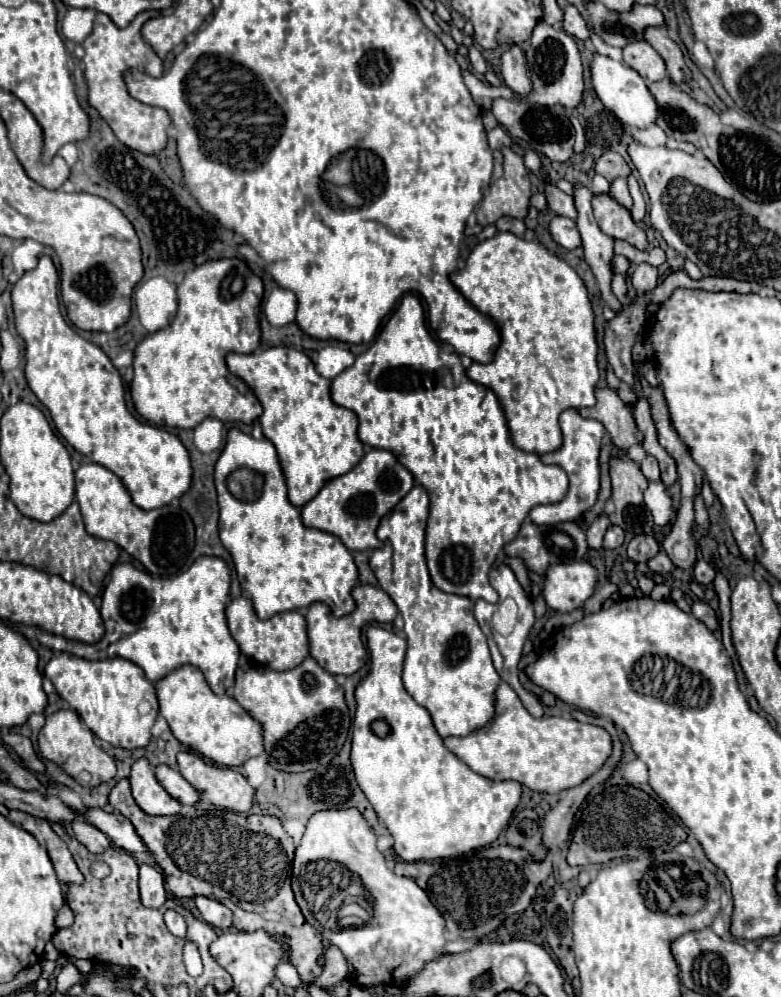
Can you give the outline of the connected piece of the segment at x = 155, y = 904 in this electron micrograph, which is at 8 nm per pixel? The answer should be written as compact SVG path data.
M140 865L140 899L152 909L158 909L168 899L164 875L152 865Z

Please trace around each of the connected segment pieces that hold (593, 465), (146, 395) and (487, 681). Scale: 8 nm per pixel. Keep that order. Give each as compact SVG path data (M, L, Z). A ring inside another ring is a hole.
M566 409L560 415L560 428L563 435L564 444L558 451L546 453L542 455L542 463L554 463L560 465L570 479L570 489L566 493L566 497L560 503L552 503L552 505L538 505L530 511L530 519L536 525L556 525L556 523L564 523L564 521L576 521L582 513L590 511L592 505L596 503L598 497L598 489L600 489L600 465L598 465L598 455L600 455L600 443L602 437L606 433L604 425L594 421L594 419L584 419L578 411L574 409Z
M216 259L216 261L206 261L204 265L196 267L194 271L186 273L182 283L178 285L178 313L174 317L174 321L158 331L158 333L150 333L144 337L144 341L136 347L136 353L134 353L134 379L132 379L132 401L134 401L134 407L136 411L150 423L158 425L158 427L178 427L178 429L194 429L200 421L204 421L206 417L216 417L220 421L242 421L242 423L252 423L256 421L260 415L262 415L262 405L260 401L256 399L256 395L252 393L252 389L236 375L232 375L226 367L226 355L236 351L236 353L252 353L258 343L260 343L260 325L258 325L258 315L256 315L256 309L260 307L260 301L264 297L264 283L262 279L240 259Z
M414 485L396 509L382 517L378 539L384 541L384 551L372 553L370 567L374 569L380 587L392 597L404 617L408 651L402 681L406 691L416 703L430 711L440 737L464 737L484 727L494 717L496 687L502 679L492 665L486 637L474 619L474 603L468 597L436 589L428 575L424 557L428 511L430 499L426 489Z

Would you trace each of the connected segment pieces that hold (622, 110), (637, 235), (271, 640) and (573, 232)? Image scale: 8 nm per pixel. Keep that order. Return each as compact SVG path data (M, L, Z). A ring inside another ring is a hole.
M594 55L592 59L592 87L598 93L600 101L610 109L622 123L638 127L638 129L648 129L656 125L658 119L658 105L652 93L646 87L646 81L628 65L622 61L604 57L604 55Z
M608 193L594 195L592 209L594 209L594 217L596 217L600 229L608 237L628 241L630 245L634 245L640 251L644 251L648 247L646 231L642 227L638 227L632 221L630 211L626 207L622 207L618 201L614 201Z
M242 595L234 599L228 609L228 627L236 643L240 645L240 651L250 659L260 665L266 665L270 669L294 669L308 657L308 637L306 637L306 619L300 611L284 611L274 615L272 619L258 619L252 607L250 597Z
M554 217L550 221L550 235L564 249L576 249L576 247L582 245L576 223L572 219L568 219L568 217Z

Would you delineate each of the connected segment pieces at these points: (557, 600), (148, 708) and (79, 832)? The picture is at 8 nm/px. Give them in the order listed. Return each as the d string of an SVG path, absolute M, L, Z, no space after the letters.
M586 563L552 565L544 581L546 605L554 611L574 611L594 593L598 571Z
M60 653L48 661L44 673L54 683L58 695L70 703L96 737L122 749L138 749L150 743L150 729L158 717L158 697L154 683L144 677L136 663L120 657L86 661Z
M80 819L80 821L74 821L72 823L72 829L74 829L74 835L76 835L76 839L90 851L90 853L104 853L110 845L112 845L112 841L100 831L100 829L96 829L94 825L90 825L90 823L86 823L84 819Z

